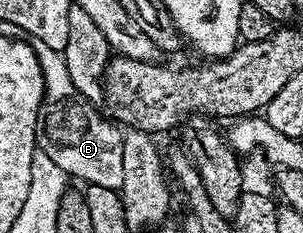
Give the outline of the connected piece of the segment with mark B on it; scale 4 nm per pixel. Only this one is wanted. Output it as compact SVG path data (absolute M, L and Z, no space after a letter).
M38 39L32 40L35 57L39 57L41 72L45 78L45 92L41 108L37 114L37 150L47 153L59 169L63 169L66 176L78 175L82 179L82 184L103 185L107 189L120 192L123 185L123 134L122 128L117 123L110 121L102 112L97 112L98 108L90 103L79 89L75 89L75 81L71 81L71 73L67 73L64 54L55 49L51 49L45 42Z

